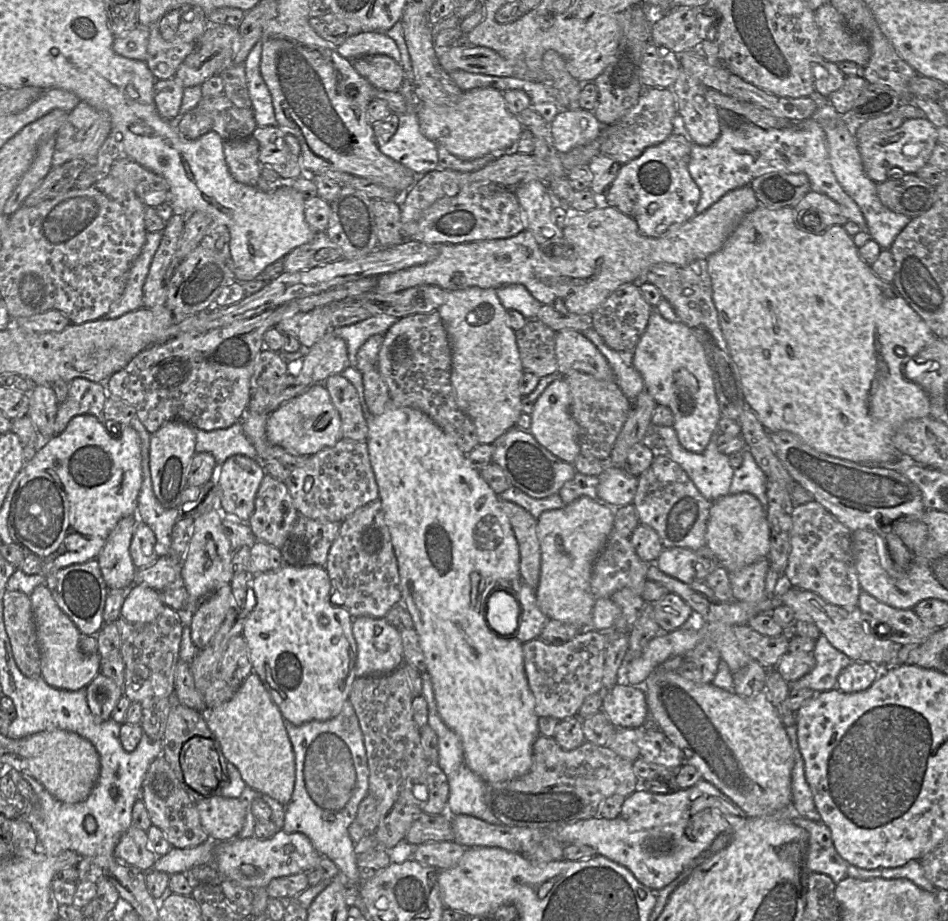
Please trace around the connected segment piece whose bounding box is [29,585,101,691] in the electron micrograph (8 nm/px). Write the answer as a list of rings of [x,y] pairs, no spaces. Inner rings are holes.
[[[46,585],[37,586],[29,596],[40,650],[41,677],[51,687],[66,691],[86,688],[100,673],[101,657],[84,654],[79,647],[82,635],[56,603]]]

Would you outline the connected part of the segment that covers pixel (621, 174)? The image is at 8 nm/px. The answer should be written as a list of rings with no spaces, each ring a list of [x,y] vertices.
[[[675,131],[663,142],[650,146],[637,158],[621,165],[602,203],[633,218],[641,233],[658,238],[677,228],[696,213],[700,189],[688,171],[692,142],[683,131]]]

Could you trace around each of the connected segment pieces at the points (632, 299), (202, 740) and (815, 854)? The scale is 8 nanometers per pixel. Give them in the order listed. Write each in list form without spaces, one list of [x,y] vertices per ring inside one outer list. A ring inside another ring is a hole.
[[[638,283],[621,285],[591,314],[592,328],[599,334],[604,343],[619,352],[634,351],[643,335],[655,307],[650,306],[643,298]]]
[[[194,736],[182,746],[180,765],[186,783],[203,796],[212,793],[222,781],[222,769],[211,738]]]
[[[791,813],[791,821],[808,833],[808,846],[805,865],[808,872],[829,876],[835,884],[847,877],[848,862],[834,847],[829,828],[822,819],[812,821]]]

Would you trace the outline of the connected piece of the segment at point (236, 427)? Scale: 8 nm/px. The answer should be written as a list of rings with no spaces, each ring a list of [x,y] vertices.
[[[238,421],[226,429],[203,431],[195,429],[196,454],[208,452],[220,467],[228,458],[234,455],[243,455],[253,460],[258,460],[257,452],[246,437],[242,422]]]

